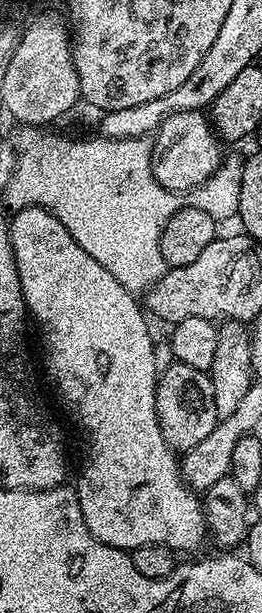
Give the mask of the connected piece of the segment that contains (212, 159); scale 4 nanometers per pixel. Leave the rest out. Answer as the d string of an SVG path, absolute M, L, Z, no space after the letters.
M181 111L172 113L161 125L158 126L156 134L153 136L154 144L154 175L164 185L164 189L175 193L187 193L202 183L208 181L210 175L218 170L224 160L220 140L212 130L212 123L209 118L205 119L202 111Z

